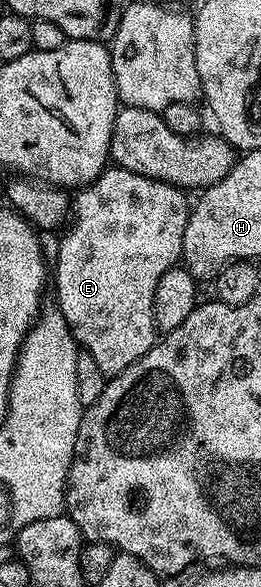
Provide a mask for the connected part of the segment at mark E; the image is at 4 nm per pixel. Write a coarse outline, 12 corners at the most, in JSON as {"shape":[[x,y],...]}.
{"shape":[[111,165],[70,200],[57,310],[109,377],[157,342],[182,187]]}

